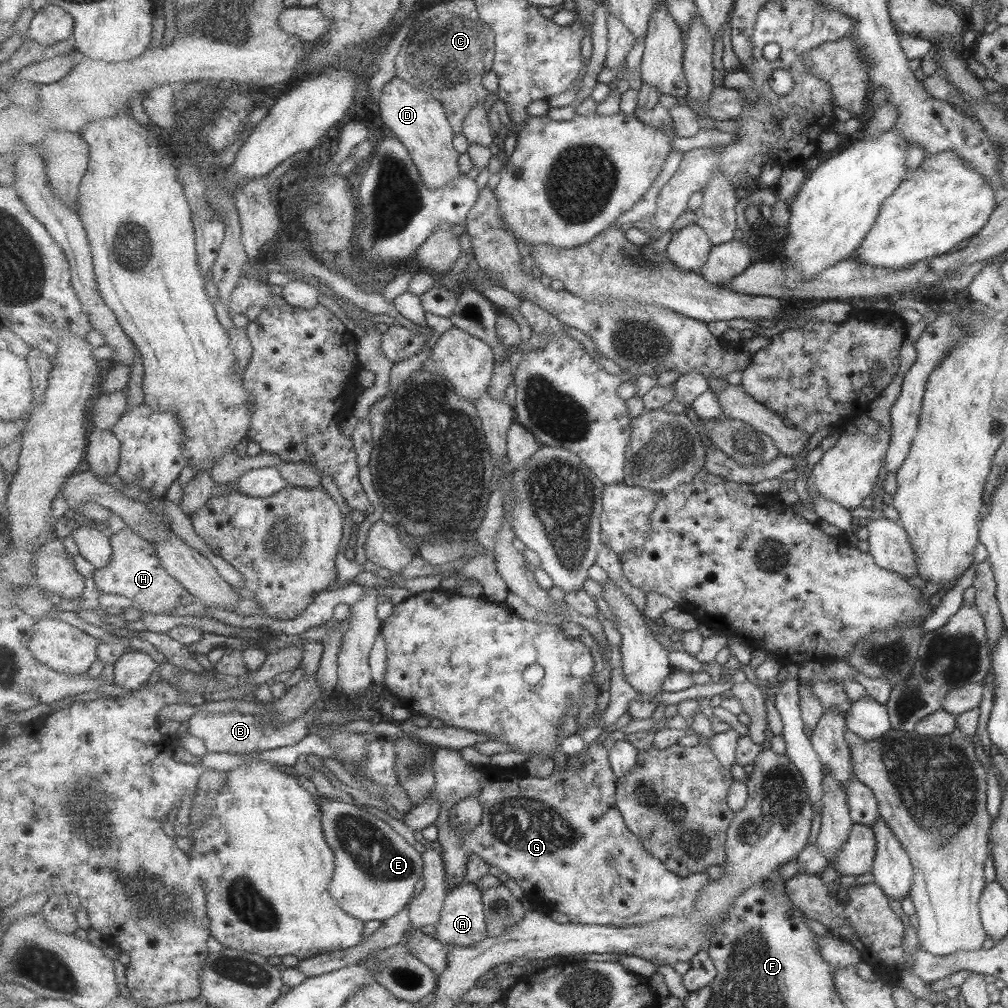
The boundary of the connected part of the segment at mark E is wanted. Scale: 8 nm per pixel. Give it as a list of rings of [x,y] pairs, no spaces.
[[[322,795],[321,807],[326,840],[336,853],[336,870],[330,892],[351,917],[369,922],[392,919],[418,896],[425,881],[425,859],[387,822],[359,809]]]

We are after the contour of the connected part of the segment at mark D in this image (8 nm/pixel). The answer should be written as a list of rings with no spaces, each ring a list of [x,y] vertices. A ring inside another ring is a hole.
[[[397,76],[383,87],[379,98],[382,122],[408,148],[417,166],[418,177],[427,188],[441,190],[452,183],[459,172],[461,154],[453,146],[453,127],[444,104],[432,94],[417,88]]]

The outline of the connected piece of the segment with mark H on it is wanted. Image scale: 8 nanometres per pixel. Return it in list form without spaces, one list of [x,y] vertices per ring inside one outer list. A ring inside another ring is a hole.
[[[128,526],[119,534],[109,533],[113,556],[103,570],[95,569],[92,573],[94,586],[99,593],[111,593],[126,596],[139,604],[144,614],[171,614],[177,606],[189,606],[197,598],[183,584],[170,575],[157,556],[152,542],[145,540]]]

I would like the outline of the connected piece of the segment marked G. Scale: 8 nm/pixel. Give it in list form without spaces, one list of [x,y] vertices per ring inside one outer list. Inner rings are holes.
[[[593,742],[593,744],[586,749],[586,753],[582,756],[582,759],[577,766],[573,765],[573,763],[567,763],[566,761],[565,768],[558,772],[555,771],[551,776],[545,778],[515,778],[515,780],[503,780],[503,782],[497,782],[497,780],[491,780],[491,778],[489,778],[487,782],[483,782],[483,776],[479,776],[481,772],[475,772],[475,774],[477,774],[477,776],[475,776],[475,782],[477,782],[477,784],[473,784],[473,778],[467,780],[469,772],[473,772],[475,766],[472,763],[467,764],[467,760],[463,758],[463,754],[461,754],[459,749],[440,747],[436,751],[435,757],[434,768],[436,770],[437,784],[433,787],[429,799],[438,800],[439,802],[442,802],[443,805],[440,818],[438,818],[436,825],[440,829],[439,841],[444,848],[444,854],[442,857],[446,864],[447,879],[452,883],[455,881],[463,882],[468,865],[468,854],[473,852],[482,856],[489,865],[497,866],[501,872],[505,872],[510,878],[512,878],[516,884],[523,889],[525,897],[530,901],[541,900],[547,902],[547,904],[551,904],[554,911],[562,912],[564,915],[567,915],[570,923],[633,928],[649,926],[649,924],[655,922],[655,920],[673,917],[689,918],[689,916],[693,916],[693,912],[695,912],[695,908],[697,908],[697,898],[701,898],[703,888],[707,888],[706,884],[713,881],[707,871],[693,873],[691,876],[686,877],[682,877],[676,872],[673,872],[660,858],[653,856],[652,852],[649,852],[644,845],[644,841],[642,841],[640,837],[628,827],[624,816],[618,808],[618,802],[616,799],[618,776],[612,767],[610,750],[607,750],[607,748],[601,743]],[[470,796],[474,796],[474,798],[480,800],[483,805],[484,815],[482,821],[472,830],[472,832],[454,829],[451,824],[452,808],[454,808],[458,802],[466,800],[466,798],[469,798]]]

